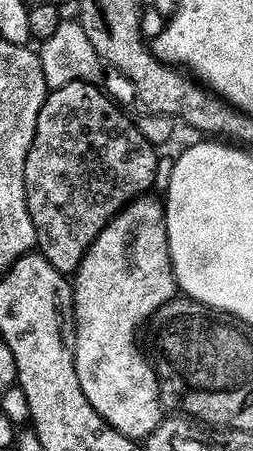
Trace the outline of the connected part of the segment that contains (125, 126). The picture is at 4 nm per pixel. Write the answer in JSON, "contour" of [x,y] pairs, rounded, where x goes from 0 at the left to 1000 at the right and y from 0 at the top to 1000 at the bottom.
{"contour":[[[289,177],[273,186],[249,188],[241,195],[198,200],[178,213],[170,233],[154,242],[154,259],[138,277],[138,295],[123,313],[123,330],[99,350],[99,443],[107,446],[107,463],[123,490],[138,499],[138,517],[146,519],[142,554],[186,579],[202,583],[261,614],[285,612],[300,603],[320,572],[344,561],[344,552],[375,534],[375,525],[415,506],[447,486],[447,479],[494,457],[498,450],[538,441],[542,435],[577,430],[593,421],[589,412],[605,406],[605,395],[621,388],[621,339],[625,328],[589,317],[577,304],[542,284],[538,271],[518,262],[506,264],[407,204],[383,184],[344,184],[328,177]]]}

